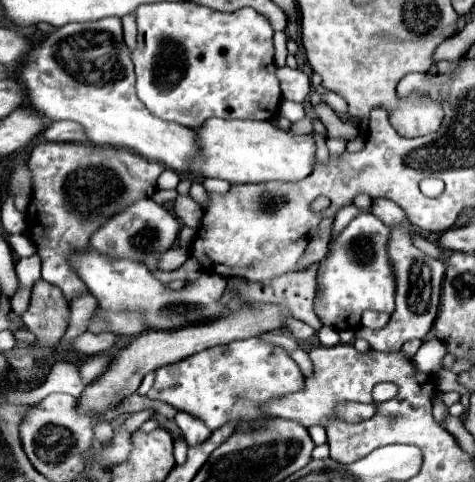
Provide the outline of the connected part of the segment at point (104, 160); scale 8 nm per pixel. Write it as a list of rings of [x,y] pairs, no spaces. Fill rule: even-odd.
[[[40,141],[34,147],[28,167],[34,179],[34,191],[26,211],[26,223],[28,235],[42,257],[42,279],[60,287],[62,293],[72,299],[84,293],[86,287],[70,269],[68,255],[74,249],[86,247],[90,235],[110,215],[138,199],[152,197],[156,179],[166,167],[128,149],[46,141]]]

